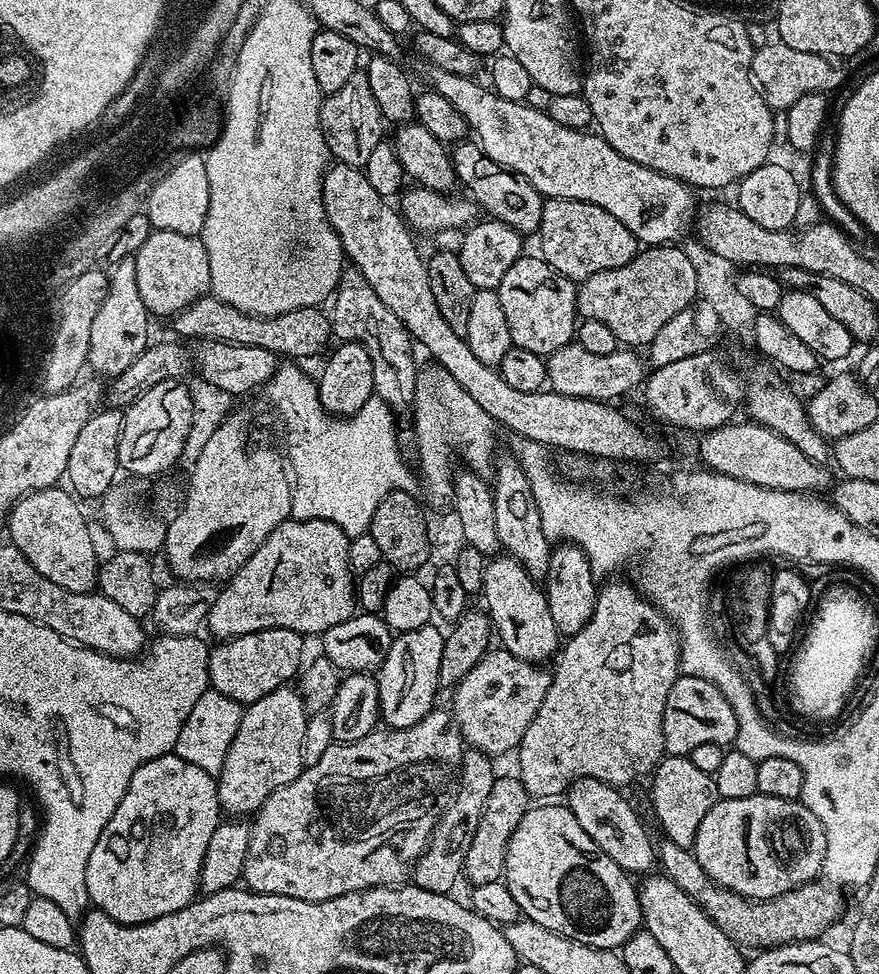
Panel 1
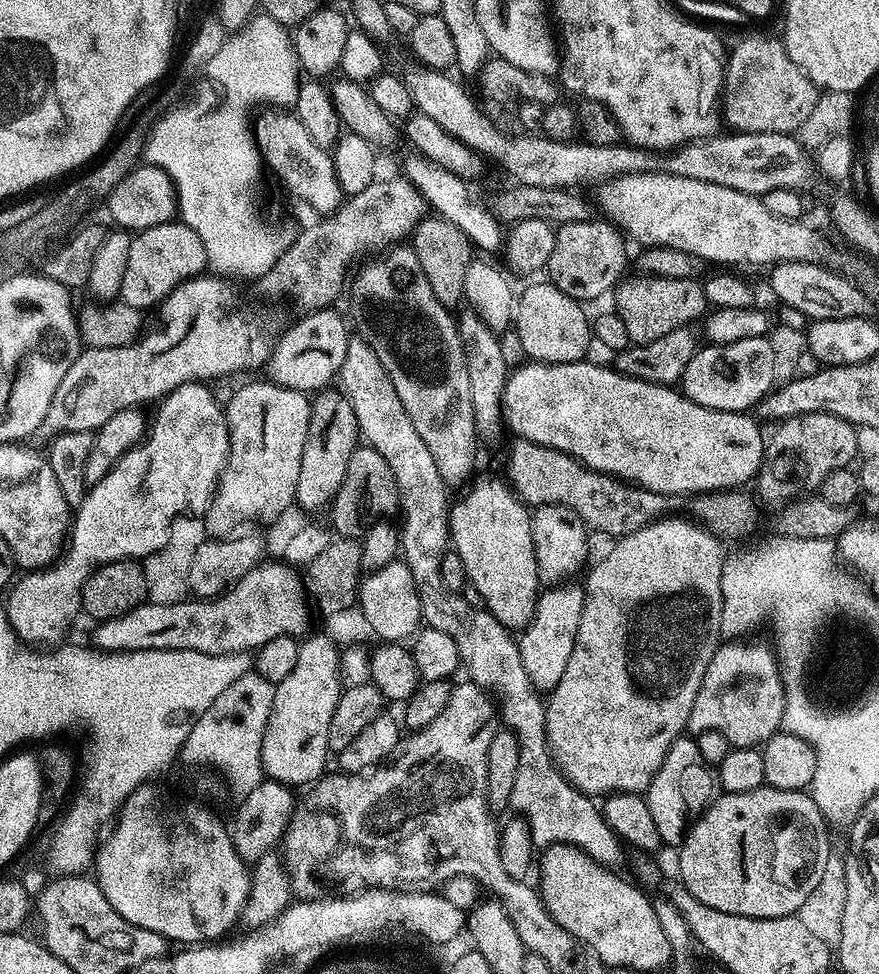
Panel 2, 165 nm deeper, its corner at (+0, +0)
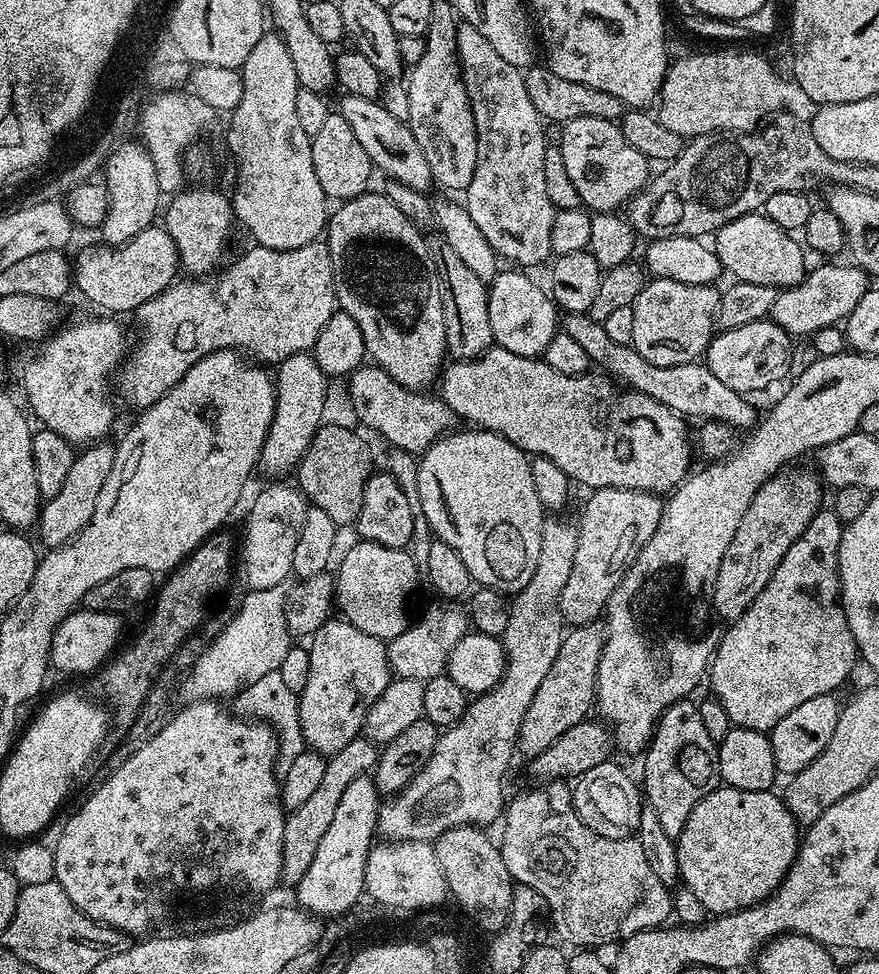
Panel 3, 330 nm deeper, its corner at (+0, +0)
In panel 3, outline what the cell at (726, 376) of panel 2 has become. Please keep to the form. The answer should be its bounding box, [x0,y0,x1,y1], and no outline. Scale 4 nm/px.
[706,318,793,394]

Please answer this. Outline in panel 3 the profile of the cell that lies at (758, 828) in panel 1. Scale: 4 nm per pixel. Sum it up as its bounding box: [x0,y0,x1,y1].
[675,786,802,917]

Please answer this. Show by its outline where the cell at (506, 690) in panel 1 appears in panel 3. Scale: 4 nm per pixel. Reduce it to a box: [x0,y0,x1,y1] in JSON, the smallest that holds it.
[560,488,662,626]

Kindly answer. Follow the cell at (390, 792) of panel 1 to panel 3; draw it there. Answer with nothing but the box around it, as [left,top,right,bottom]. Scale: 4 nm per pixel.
[378,518,577,842]

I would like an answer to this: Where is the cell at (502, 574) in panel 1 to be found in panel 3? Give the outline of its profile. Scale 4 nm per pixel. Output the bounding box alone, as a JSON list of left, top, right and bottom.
[418,431,546,594]

